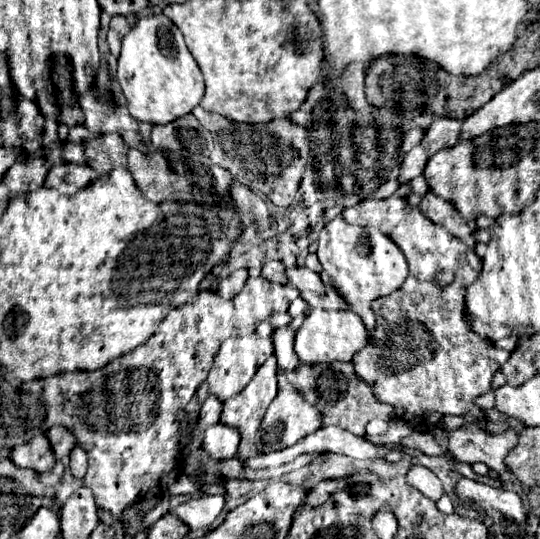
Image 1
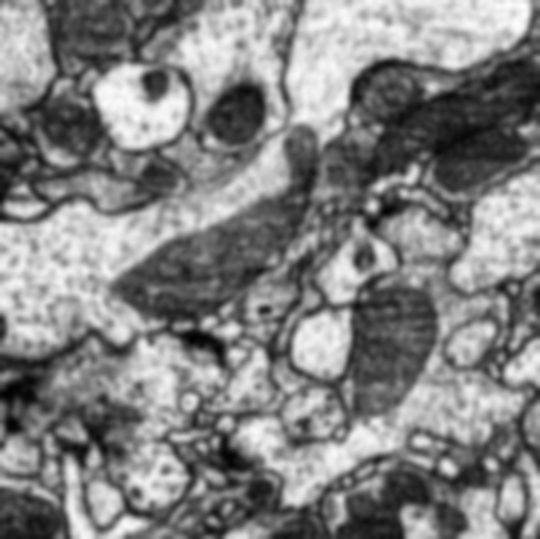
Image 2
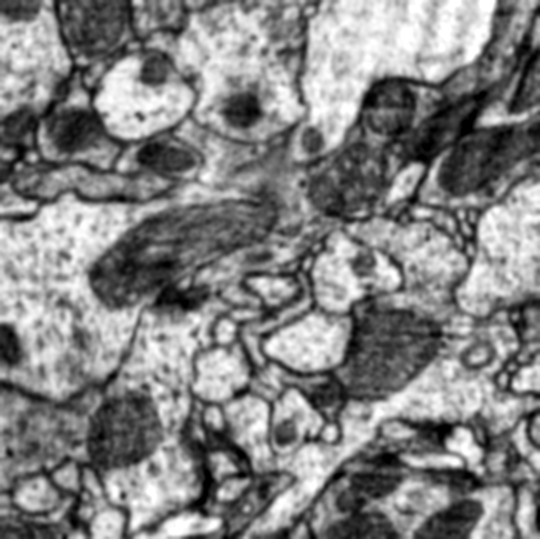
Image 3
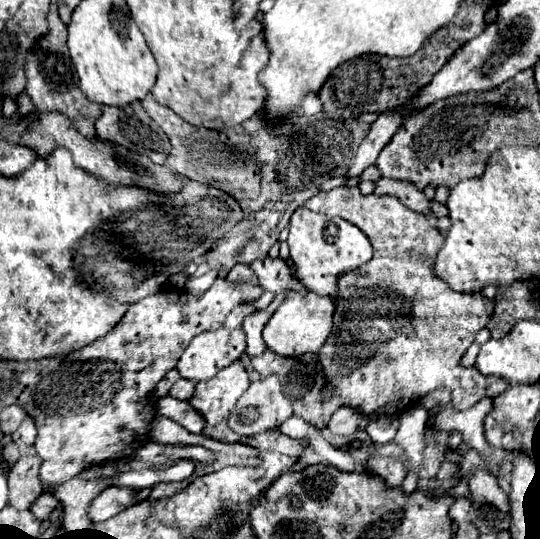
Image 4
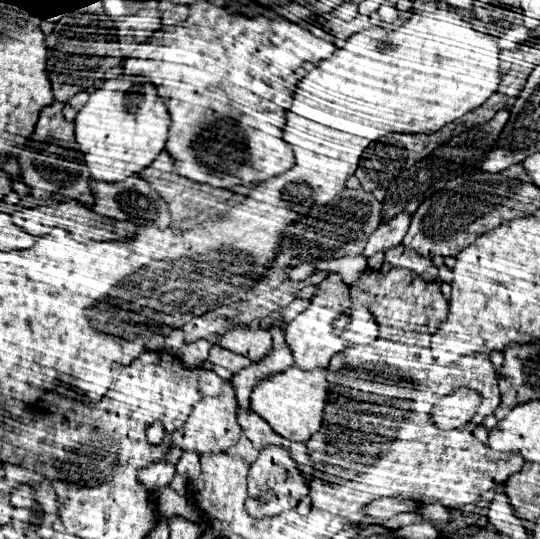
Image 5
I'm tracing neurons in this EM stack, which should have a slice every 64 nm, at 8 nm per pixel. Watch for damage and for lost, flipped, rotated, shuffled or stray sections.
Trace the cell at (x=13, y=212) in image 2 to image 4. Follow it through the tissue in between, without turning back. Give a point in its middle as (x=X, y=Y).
(x=9, y=160)

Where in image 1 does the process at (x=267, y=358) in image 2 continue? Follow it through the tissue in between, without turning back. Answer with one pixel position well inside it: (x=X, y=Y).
(x=234, y=367)

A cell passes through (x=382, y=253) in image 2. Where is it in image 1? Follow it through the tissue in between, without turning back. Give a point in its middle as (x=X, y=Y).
(x=361, y=264)

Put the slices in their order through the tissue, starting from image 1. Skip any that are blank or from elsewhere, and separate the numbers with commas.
1, 4, 3, 5, 2

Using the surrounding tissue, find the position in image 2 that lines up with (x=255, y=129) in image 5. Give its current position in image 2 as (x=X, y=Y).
(x=264, y=87)

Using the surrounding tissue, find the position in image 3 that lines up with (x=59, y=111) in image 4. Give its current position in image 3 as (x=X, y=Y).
(x=73, y=165)

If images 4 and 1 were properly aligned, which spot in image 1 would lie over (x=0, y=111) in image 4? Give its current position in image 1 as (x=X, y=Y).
(x=55, y=128)

